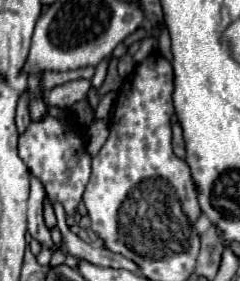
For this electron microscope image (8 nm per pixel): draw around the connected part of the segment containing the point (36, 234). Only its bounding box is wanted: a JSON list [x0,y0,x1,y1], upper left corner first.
[27,177,53,265]

